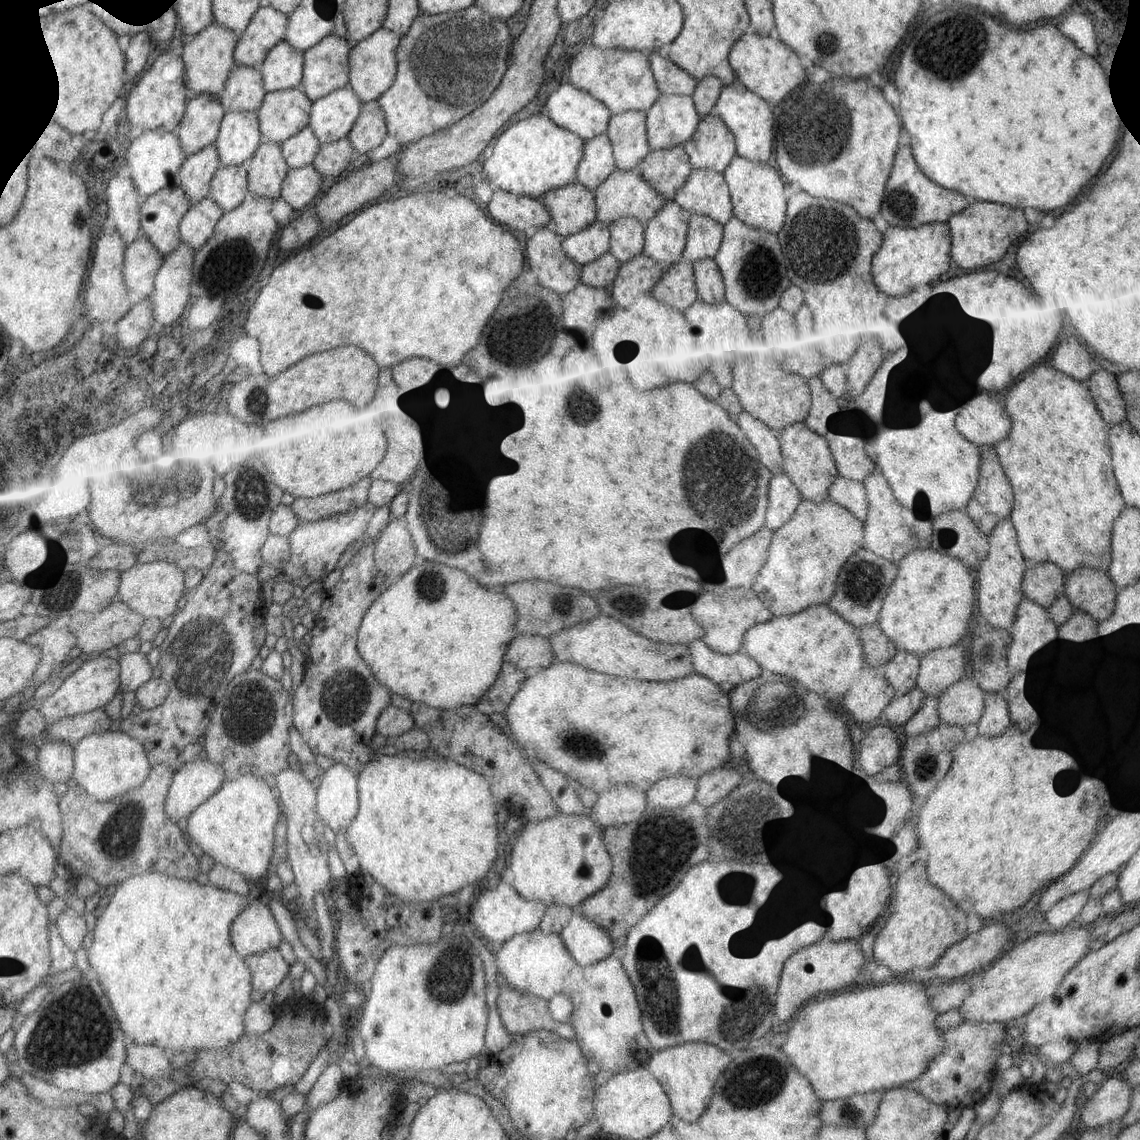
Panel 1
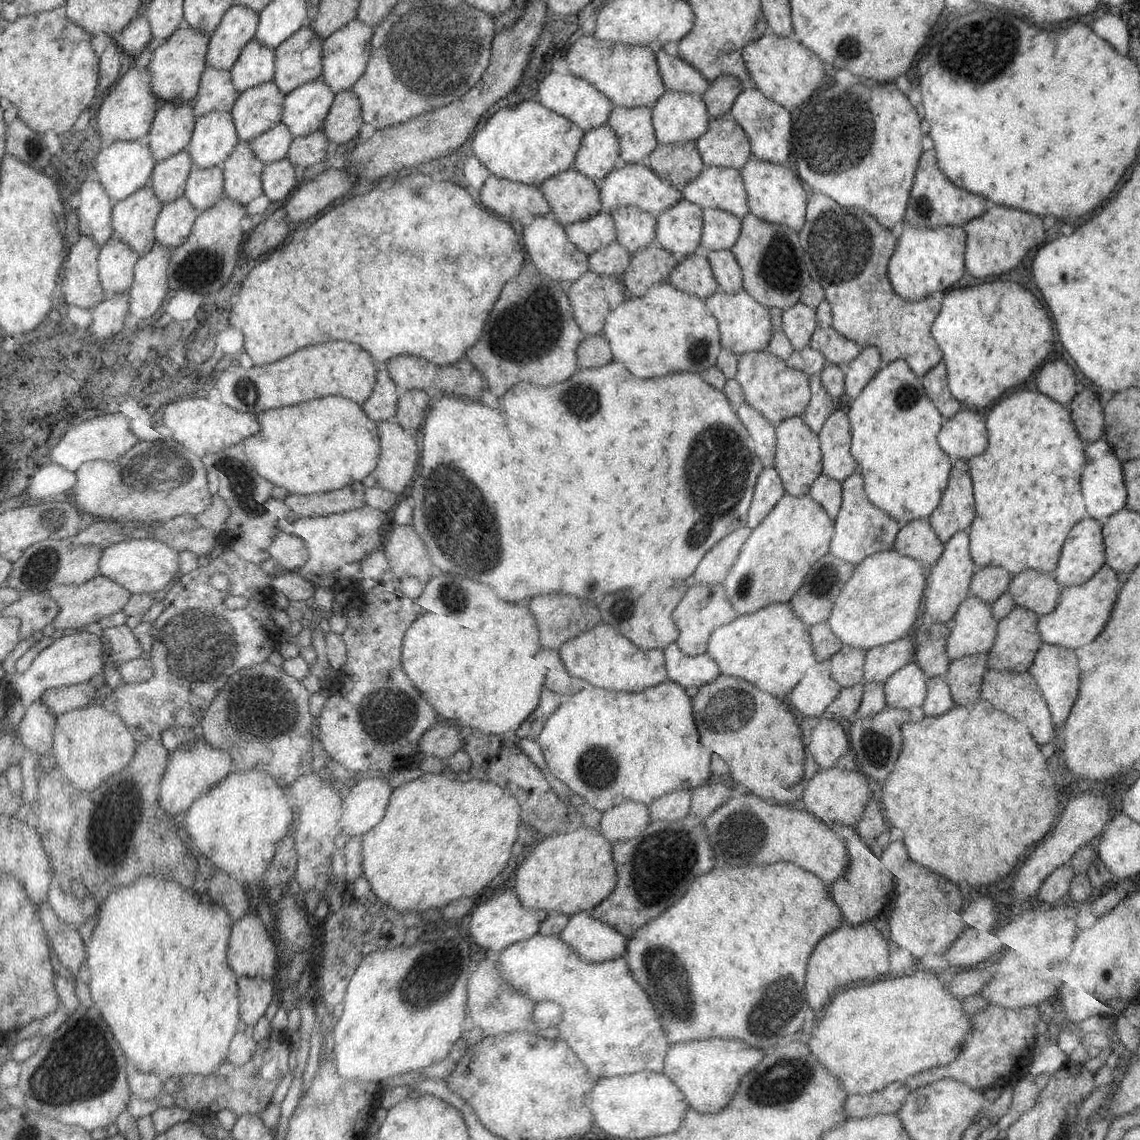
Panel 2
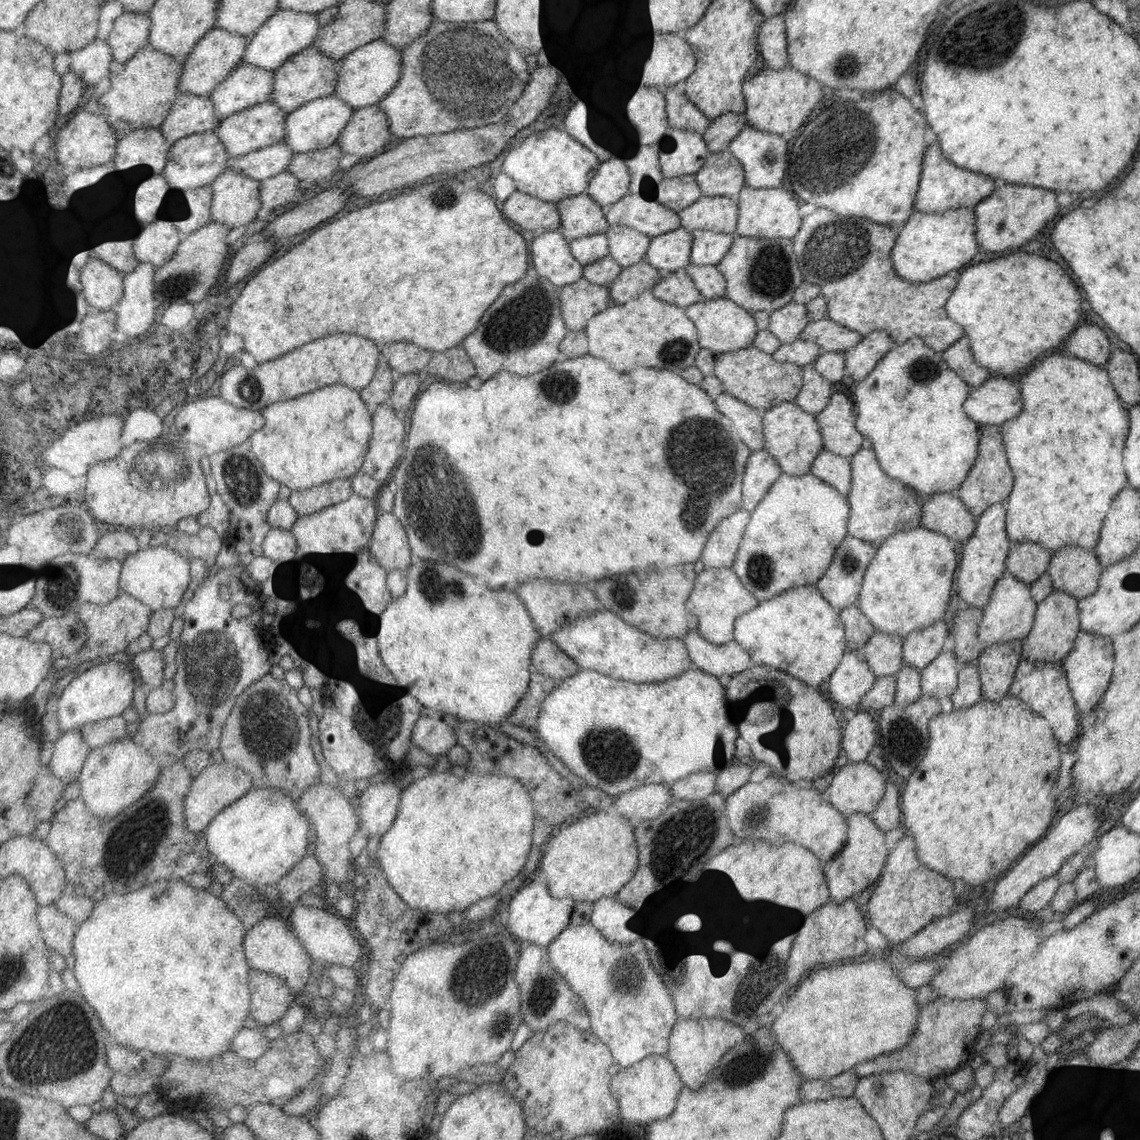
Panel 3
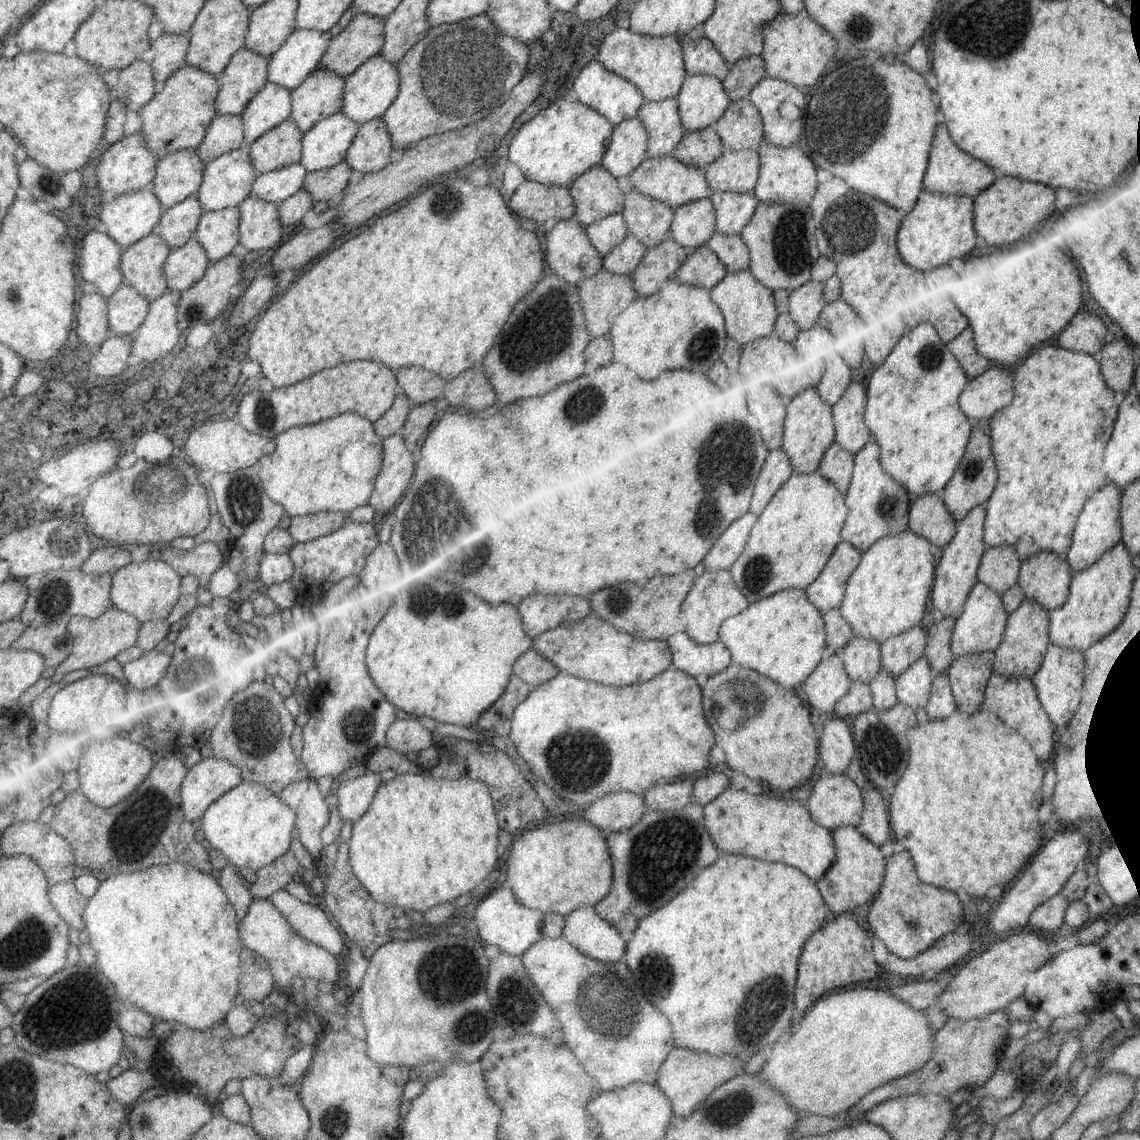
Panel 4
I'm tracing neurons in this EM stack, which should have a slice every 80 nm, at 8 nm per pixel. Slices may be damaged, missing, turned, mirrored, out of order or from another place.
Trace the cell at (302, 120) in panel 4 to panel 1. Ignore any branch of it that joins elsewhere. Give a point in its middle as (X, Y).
(325, 68)

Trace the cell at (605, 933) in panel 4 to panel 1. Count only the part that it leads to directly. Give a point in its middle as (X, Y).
(586, 943)

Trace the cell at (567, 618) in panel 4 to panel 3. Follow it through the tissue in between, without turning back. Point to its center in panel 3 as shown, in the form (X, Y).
(548, 603)

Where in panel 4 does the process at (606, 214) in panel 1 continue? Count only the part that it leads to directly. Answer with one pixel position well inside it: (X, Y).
(662, 179)

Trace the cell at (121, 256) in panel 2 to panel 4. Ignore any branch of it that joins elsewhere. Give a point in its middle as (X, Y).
(128, 310)

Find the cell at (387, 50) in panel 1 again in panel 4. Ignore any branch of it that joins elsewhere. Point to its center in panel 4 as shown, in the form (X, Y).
(369, 92)

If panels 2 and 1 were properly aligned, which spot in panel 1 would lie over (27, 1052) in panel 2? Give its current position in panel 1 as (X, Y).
(21, 1016)

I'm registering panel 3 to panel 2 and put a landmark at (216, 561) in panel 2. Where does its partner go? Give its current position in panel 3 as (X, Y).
(220, 567)

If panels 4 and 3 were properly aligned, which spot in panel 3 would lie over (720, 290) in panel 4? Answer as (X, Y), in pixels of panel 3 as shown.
(695, 306)

